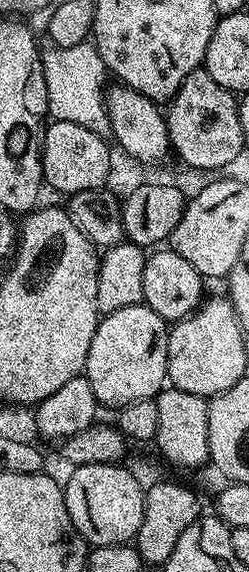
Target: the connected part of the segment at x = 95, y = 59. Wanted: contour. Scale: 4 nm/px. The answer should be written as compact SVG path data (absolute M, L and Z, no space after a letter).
M83 44L72 48L50 48L42 54L42 67L44 68L44 80L48 88L48 114L53 121L71 122L80 124L80 128L88 128L92 132L103 136L110 134L110 117L106 111L106 96L108 71L104 60L98 54L97 46L93 44Z

